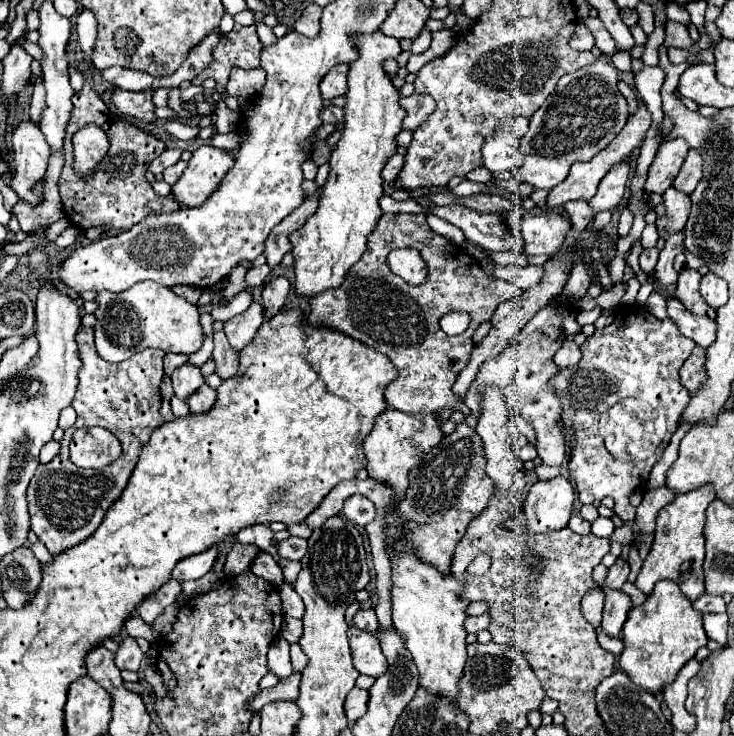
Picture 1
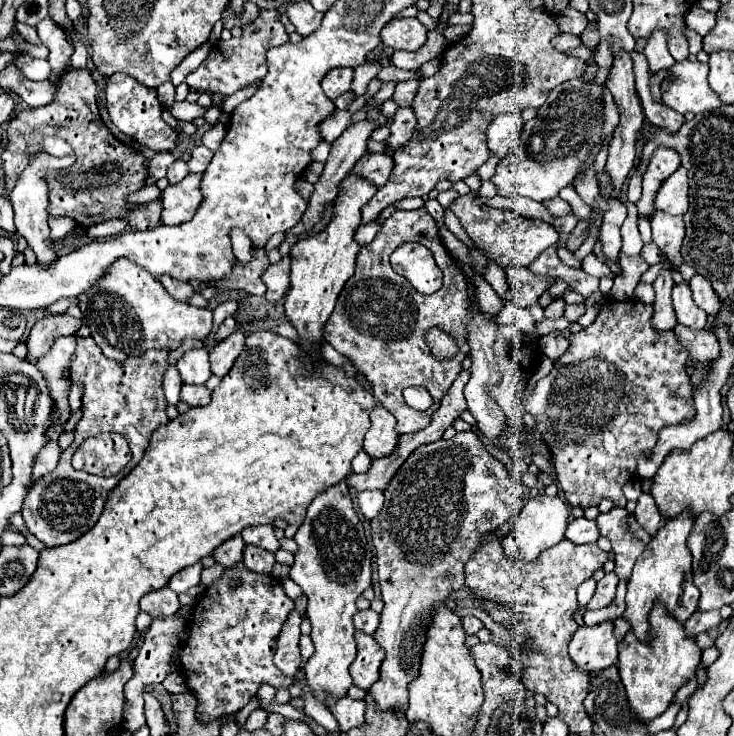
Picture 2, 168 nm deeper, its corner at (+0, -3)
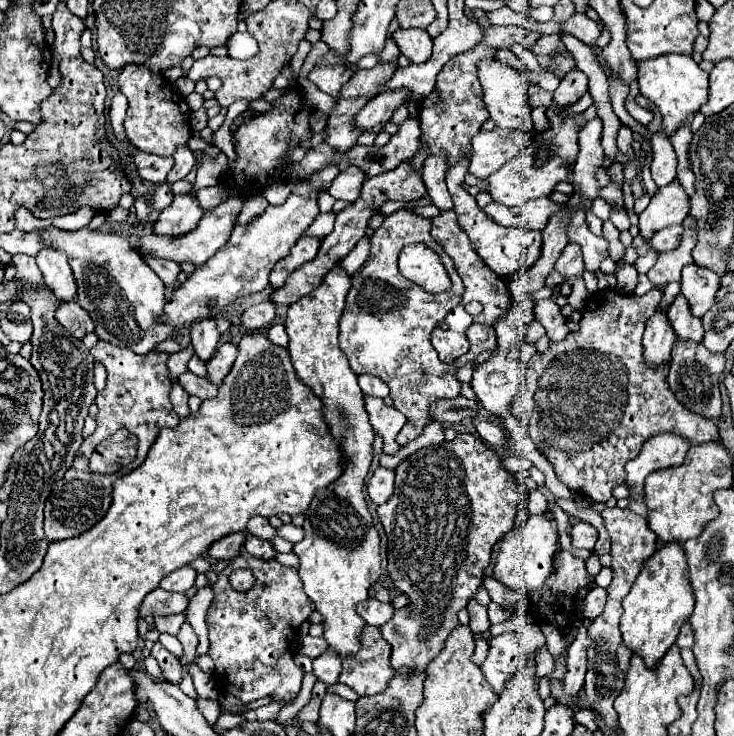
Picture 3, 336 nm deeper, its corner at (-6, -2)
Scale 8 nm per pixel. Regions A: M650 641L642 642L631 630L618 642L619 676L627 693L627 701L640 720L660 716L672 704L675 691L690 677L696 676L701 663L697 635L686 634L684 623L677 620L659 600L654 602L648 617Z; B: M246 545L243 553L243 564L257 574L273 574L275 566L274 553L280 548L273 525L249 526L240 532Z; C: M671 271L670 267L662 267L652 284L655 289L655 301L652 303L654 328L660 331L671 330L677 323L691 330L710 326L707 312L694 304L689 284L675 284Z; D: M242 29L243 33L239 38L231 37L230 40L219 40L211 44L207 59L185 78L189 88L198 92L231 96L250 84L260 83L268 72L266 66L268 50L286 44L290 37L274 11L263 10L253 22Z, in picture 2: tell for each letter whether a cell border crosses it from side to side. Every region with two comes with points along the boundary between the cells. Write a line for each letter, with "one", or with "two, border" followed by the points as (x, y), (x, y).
A: one
B: two, border (246, 545), (257, 545), (273, 553)
C: two, border (675, 284), (671, 288), (671, 302), (678, 322)
D: one

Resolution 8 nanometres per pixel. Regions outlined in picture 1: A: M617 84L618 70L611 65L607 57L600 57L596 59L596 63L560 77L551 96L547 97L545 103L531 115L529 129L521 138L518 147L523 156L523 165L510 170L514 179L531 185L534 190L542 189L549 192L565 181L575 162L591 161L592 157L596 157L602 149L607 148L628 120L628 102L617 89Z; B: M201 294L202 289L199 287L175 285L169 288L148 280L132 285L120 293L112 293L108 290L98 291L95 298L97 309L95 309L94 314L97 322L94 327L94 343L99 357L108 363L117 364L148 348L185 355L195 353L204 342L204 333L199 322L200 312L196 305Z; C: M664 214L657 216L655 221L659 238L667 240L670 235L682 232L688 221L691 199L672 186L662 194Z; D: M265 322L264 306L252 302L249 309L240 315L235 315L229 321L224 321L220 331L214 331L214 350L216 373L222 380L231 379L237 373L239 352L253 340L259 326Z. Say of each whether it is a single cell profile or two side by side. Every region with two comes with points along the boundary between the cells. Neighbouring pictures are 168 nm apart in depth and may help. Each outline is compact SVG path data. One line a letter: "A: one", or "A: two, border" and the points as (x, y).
A: one
B: two, border (169, 288), (182, 296), (195, 304)
C: one
D: two, border (223, 328), (228, 343), (238, 352)

